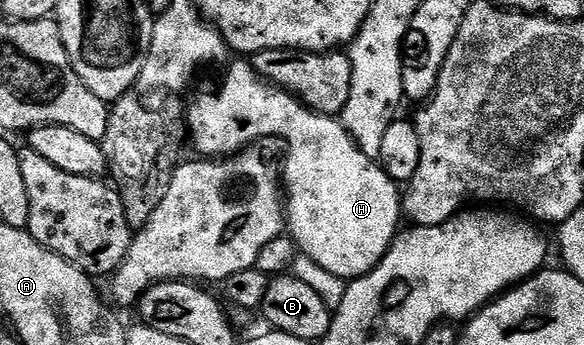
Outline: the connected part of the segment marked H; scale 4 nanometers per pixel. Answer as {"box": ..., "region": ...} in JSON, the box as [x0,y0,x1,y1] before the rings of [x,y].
{"box":[186,58,402,282],"region":[[[244,58],[233,59],[227,65],[228,77],[224,80],[224,89],[221,90],[220,96],[200,96],[188,108],[188,116],[186,115],[186,128],[190,133],[190,144],[197,148],[199,155],[204,158],[223,158],[231,156],[238,152],[243,152],[246,146],[255,145],[256,140],[264,140],[267,136],[281,136],[288,143],[288,161],[282,164],[282,184],[286,189],[286,228],[290,233],[293,242],[298,246],[299,251],[310,257],[314,262],[318,262],[318,266],[322,266],[322,270],[330,270],[330,274],[341,276],[345,282],[351,282],[357,276],[364,276],[367,272],[378,266],[380,259],[387,254],[388,248],[392,241],[398,235],[398,229],[401,227],[402,221],[402,192],[397,181],[389,178],[385,174],[384,169],[380,167],[377,161],[372,160],[361,150],[356,141],[349,136],[348,131],[344,129],[343,124],[335,116],[323,116],[321,112],[316,112],[313,108],[307,108],[306,105],[300,103],[290,92],[284,91],[282,88],[276,87],[275,84],[268,83],[258,75],[251,63]]]}

